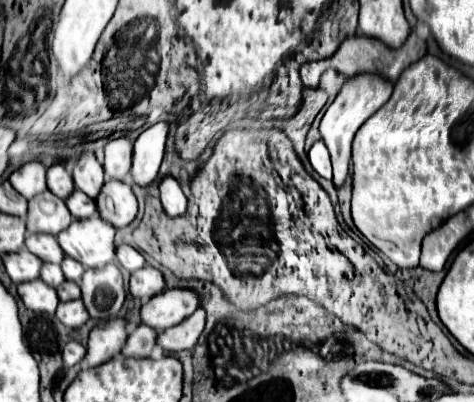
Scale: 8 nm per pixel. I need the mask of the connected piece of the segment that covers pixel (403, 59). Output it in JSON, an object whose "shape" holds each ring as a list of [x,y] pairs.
{"shape":[[[414,31],[410,33],[410,39],[408,39],[400,49],[388,49],[388,47],[382,47],[382,43],[376,41],[376,39],[368,39],[368,37],[354,35],[354,37],[348,37],[332,57],[322,59],[322,61],[304,63],[302,69],[300,69],[300,77],[302,77],[304,85],[310,87],[310,89],[318,89],[320,77],[322,77],[322,73],[328,71],[328,69],[338,71],[338,73],[344,75],[346,79],[356,77],[356,75],[362,75],[362,73],[370,73],[370,75],[380,75],[380,77],[388,79],[390,83],[396,83],[398,77],[402,75],[402,71],[404,71],[406,67],[410,67],[412,63],[420,61],[424,55],[426,55],[426,43],[424,43],[422,39],[418,39],[418,37],[414,35]]]}

